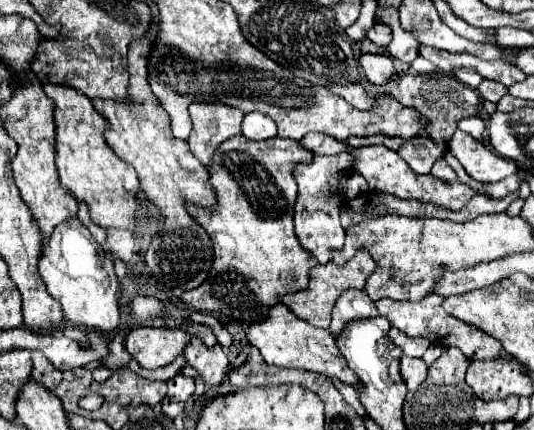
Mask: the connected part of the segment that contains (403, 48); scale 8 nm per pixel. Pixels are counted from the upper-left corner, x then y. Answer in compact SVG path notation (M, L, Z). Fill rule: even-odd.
M386 19L384 21L386 25L392 27L392 41L390 45L386 47L388 53L394 57L394 59L400 59L404 63L412 63L416 57L418 57L418 47L420 43L410 43L410 35L404 35L400 33L398 29L398 19Z

